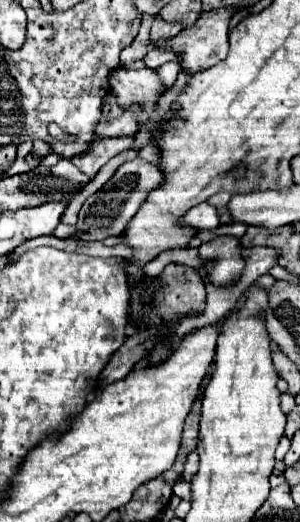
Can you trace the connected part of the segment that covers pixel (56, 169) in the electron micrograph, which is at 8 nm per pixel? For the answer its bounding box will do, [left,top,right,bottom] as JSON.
[51,159,91,185]

